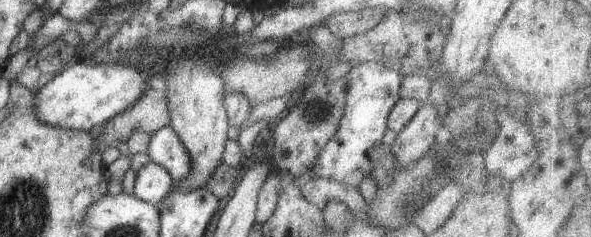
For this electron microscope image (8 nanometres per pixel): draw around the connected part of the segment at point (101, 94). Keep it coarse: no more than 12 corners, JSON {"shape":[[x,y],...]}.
{"shape":[[75,60],[35,92],[38,121],[91,132],[145,92],[150,72]]}

